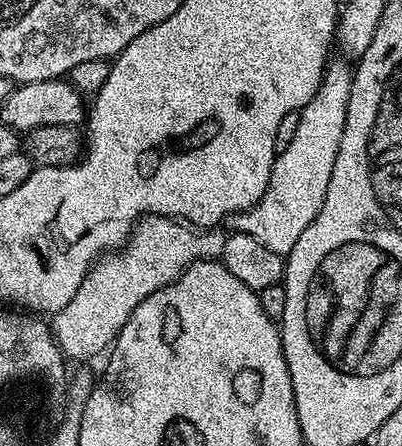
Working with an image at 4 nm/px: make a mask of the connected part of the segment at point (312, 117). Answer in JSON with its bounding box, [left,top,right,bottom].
[224,60,354,258]

